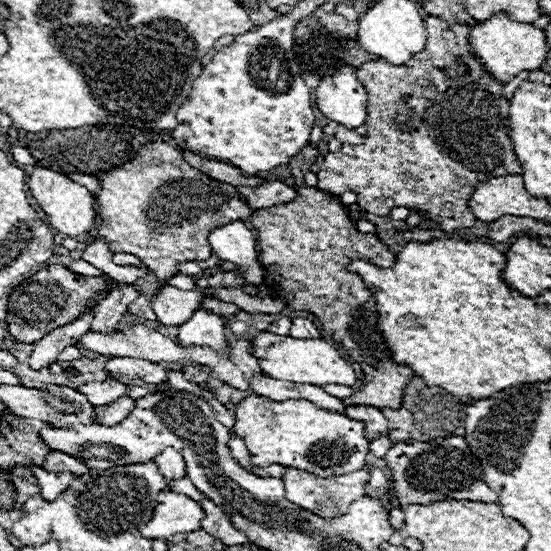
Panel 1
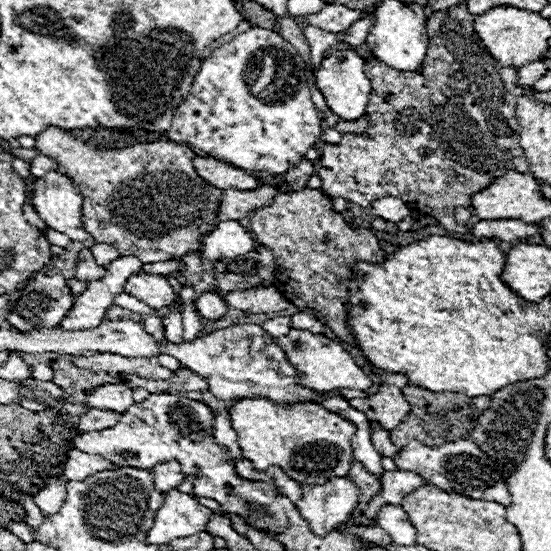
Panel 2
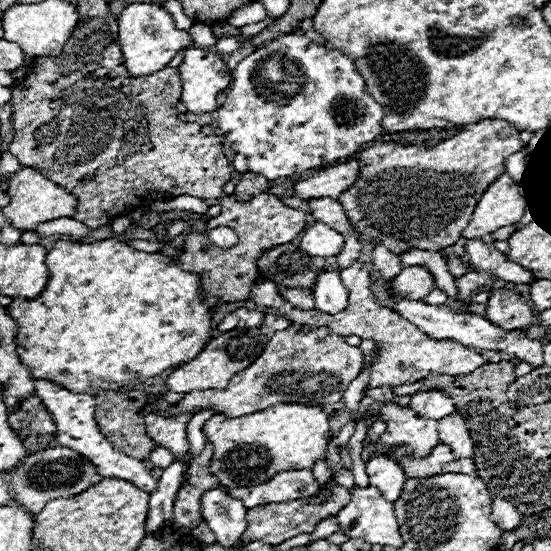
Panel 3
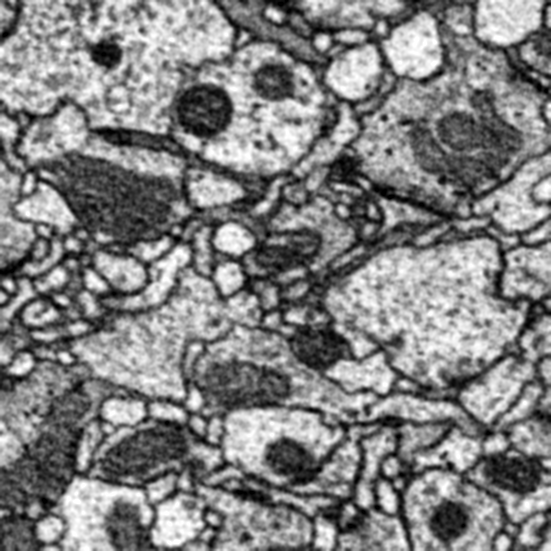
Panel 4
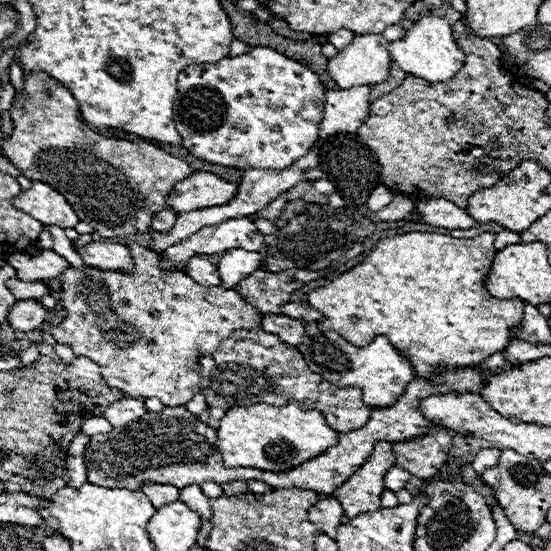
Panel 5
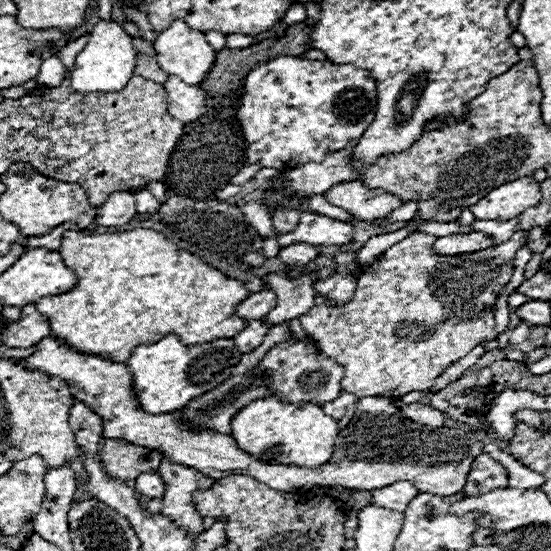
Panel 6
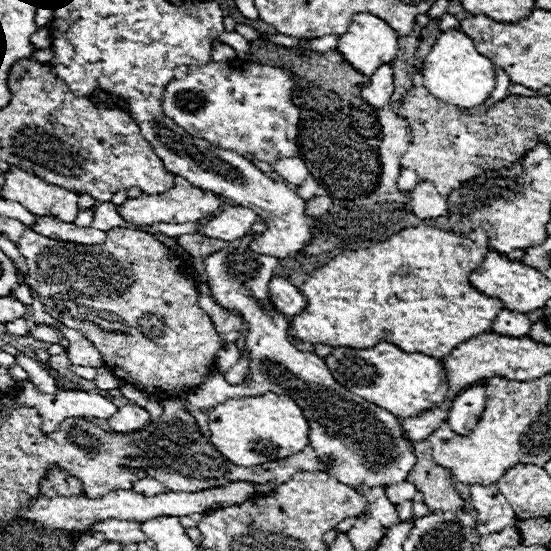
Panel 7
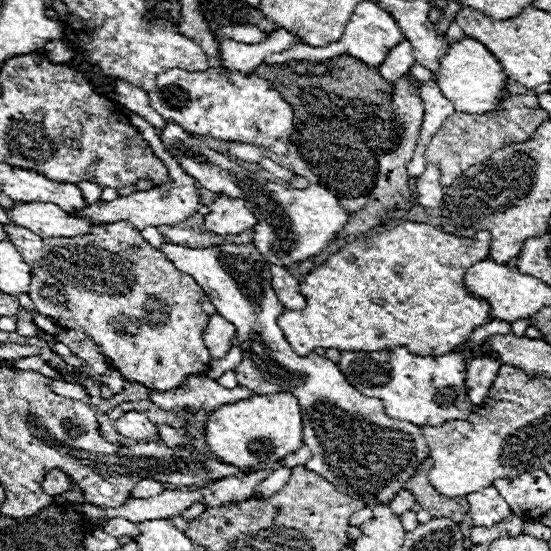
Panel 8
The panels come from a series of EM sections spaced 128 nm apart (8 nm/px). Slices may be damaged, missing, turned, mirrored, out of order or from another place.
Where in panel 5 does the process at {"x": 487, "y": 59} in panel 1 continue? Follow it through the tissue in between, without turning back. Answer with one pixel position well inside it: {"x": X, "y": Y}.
{"x": 495, "y": 9}

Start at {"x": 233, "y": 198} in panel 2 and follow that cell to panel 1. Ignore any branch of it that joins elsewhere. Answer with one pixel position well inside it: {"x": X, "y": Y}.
{"x": 270, "y": 194}

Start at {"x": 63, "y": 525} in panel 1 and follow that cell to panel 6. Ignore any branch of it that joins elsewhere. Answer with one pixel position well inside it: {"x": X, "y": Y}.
{"x": 421, "y": 537}

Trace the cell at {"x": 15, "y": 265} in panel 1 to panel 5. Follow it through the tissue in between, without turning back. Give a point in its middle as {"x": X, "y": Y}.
{"x": 5, "y": 230}

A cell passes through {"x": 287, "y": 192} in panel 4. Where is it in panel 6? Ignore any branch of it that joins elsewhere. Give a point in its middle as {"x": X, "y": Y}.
{"x": 284, "y": 221}

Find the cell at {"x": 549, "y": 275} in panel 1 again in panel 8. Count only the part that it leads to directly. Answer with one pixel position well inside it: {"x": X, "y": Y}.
{"x": 512, "y": 296}

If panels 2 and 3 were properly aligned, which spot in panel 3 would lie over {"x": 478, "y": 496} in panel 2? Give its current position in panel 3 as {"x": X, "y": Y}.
{"x": 72, "y": 496}

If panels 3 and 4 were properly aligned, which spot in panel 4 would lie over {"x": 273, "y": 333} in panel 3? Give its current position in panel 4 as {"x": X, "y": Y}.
{"x": 277, "y": 333}

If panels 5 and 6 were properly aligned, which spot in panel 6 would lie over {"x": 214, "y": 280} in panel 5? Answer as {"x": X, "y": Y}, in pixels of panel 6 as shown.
{"x": 336, "y": 280}

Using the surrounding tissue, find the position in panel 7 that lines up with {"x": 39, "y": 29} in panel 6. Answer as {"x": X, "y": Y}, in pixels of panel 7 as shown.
{"x": 511, "y": 29}

